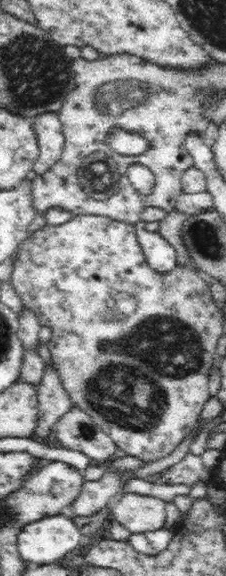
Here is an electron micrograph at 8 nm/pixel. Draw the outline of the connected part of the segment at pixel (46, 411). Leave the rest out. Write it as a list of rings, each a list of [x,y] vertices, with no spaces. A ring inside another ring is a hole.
[[[54,363],[45,368],[43,377],[37,385],[37,399],[39,421],[37,421],[37,430],[33,434],[36,437],[46,438],[54,429],[54,423],[73,407],[71,396],[63,386],[63,380]]]

